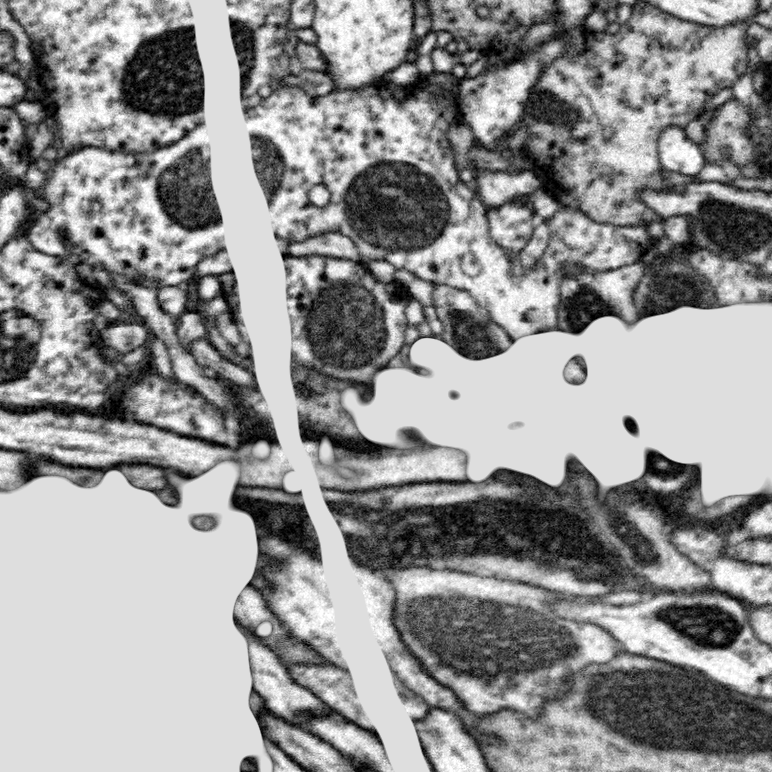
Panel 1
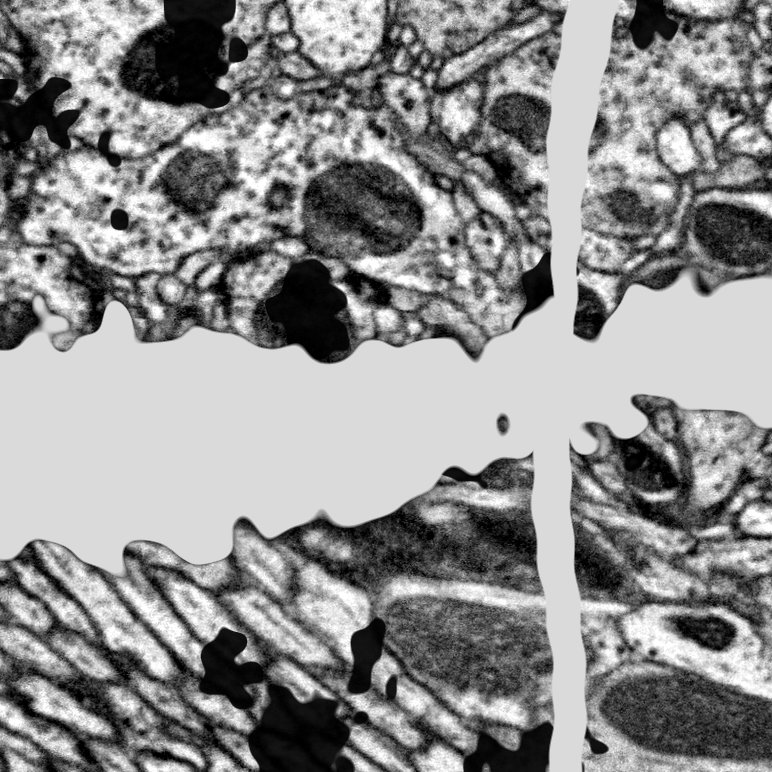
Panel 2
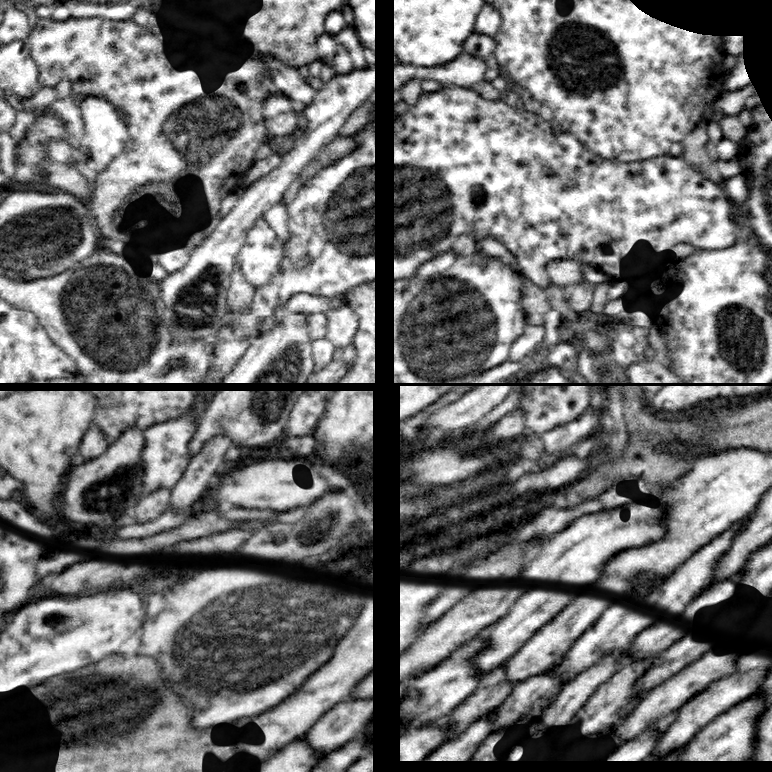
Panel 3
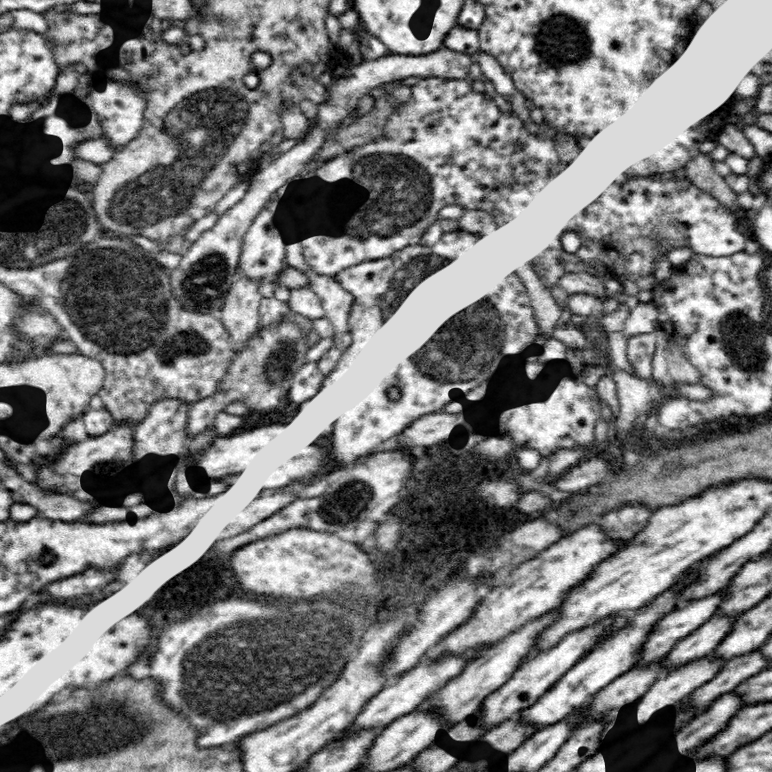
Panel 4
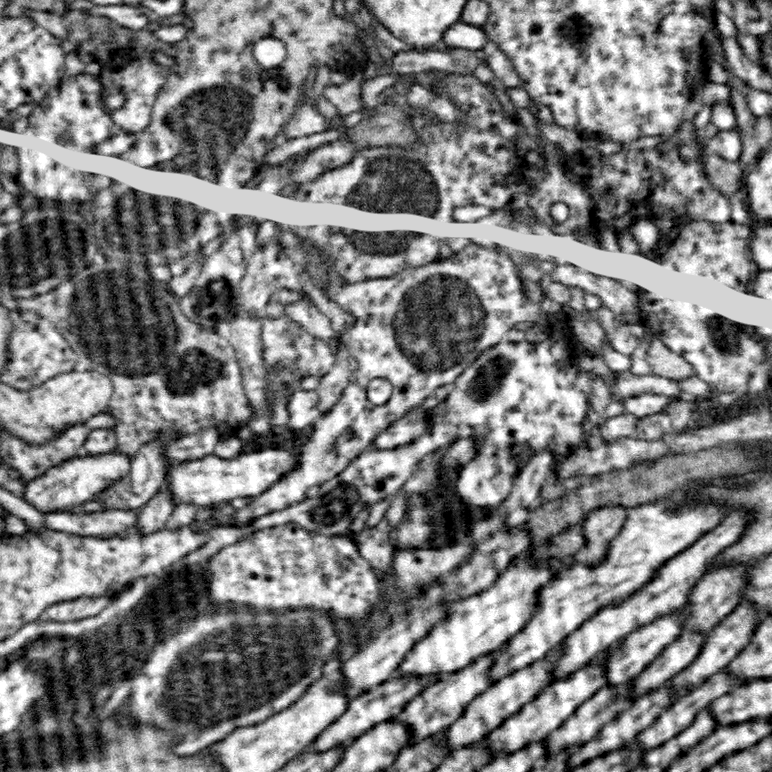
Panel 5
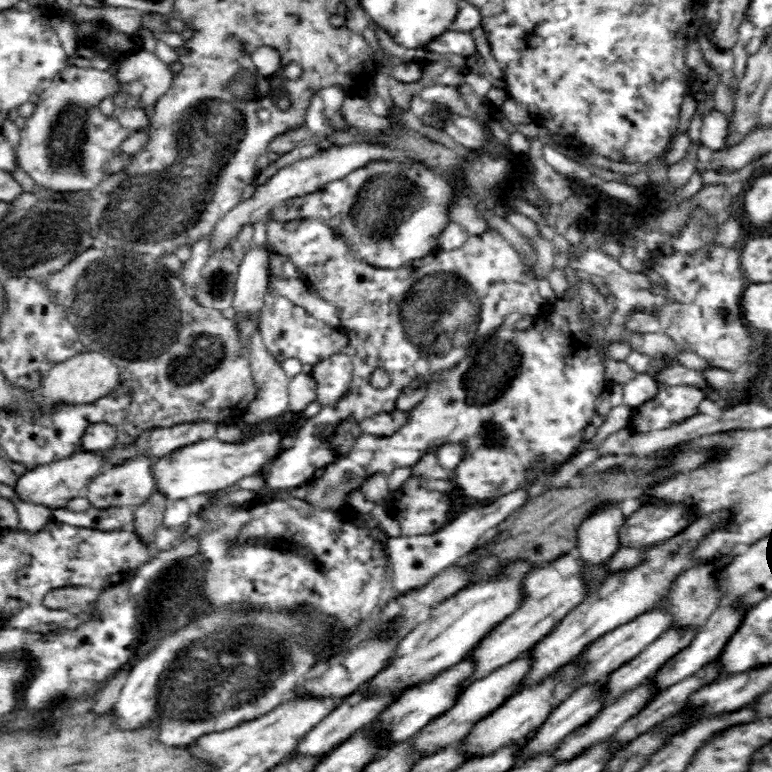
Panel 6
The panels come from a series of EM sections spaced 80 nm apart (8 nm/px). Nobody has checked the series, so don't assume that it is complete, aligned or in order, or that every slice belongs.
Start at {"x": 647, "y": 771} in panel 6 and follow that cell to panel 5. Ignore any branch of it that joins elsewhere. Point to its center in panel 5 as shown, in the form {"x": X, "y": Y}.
{"x": 734, "y": 738}

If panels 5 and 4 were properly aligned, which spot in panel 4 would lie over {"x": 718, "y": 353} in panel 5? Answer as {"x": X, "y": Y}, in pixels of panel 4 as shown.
{"x": 734, "y": 355}

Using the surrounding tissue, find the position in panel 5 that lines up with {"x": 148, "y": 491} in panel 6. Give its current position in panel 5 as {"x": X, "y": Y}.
{"x": 146, "y": 500}

